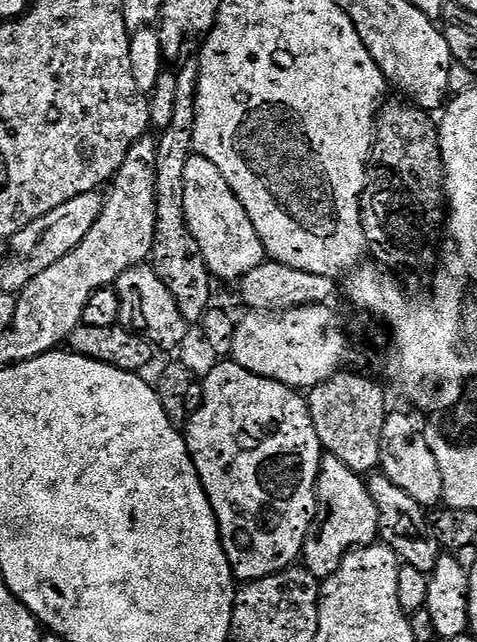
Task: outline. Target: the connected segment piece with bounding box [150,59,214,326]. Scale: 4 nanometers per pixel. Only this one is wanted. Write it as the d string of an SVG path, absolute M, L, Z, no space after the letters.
M195 59L186 61L181 68L178 68L174 118L170 118L170 126L163 128L156 142L156 221L154 222L154 244L150 257L150 266L158 274L158 278L166 286L166 290L173 295L182 318L189 326L199 325L203 321L204 313L213 303L212 284L214 285L214 277L208 271L206 262L202 258L202 250L184 217L184 171L188 157L194 152L192 139L194 138L194 122L196 121L196 83L199 80L200 66Z

